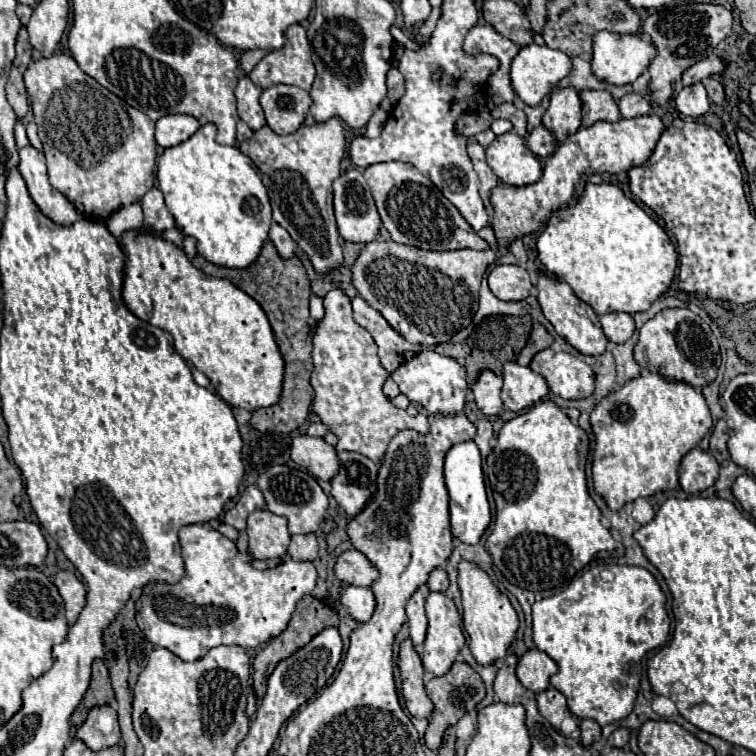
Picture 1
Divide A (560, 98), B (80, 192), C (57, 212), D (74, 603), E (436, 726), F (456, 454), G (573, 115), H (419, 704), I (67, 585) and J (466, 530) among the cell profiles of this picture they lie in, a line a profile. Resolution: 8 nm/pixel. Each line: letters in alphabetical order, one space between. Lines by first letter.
A G
B
C
D I
E
F J
H

